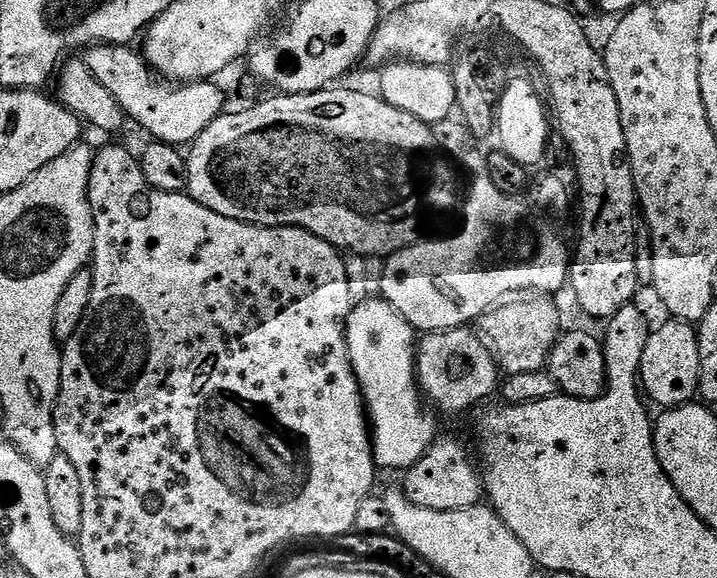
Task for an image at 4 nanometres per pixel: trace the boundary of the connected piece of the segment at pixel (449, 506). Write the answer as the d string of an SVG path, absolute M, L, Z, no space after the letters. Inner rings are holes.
M437 439L425 456L403 476L402 487L410 502L414 502L414 506L426 506L426 510L453 512L475 508L485 495L481 469L472 465L472 456L460 440Z

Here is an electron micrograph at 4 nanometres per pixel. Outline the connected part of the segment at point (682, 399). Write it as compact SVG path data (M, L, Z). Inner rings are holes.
M668 318L665 321L661 328L652 328L646 350L642 350L640 382L643 395L667 410L680 408L697 399L700 391L700 337L687 320Z

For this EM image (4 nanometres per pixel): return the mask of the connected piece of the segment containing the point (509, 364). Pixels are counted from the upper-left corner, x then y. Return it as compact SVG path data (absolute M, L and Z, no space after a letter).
M516 298L511 302L501 303L491 312L484 313L479 321L479 331L483 333L492 351L495 352L505 377L543 372L547 369L552 348L562 335L560 308L552 300L555 299Z

